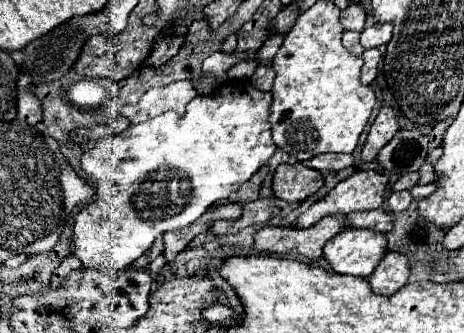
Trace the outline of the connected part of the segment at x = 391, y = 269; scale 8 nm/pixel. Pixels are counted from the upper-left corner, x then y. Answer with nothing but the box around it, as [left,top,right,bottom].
[368,253,408,297]

